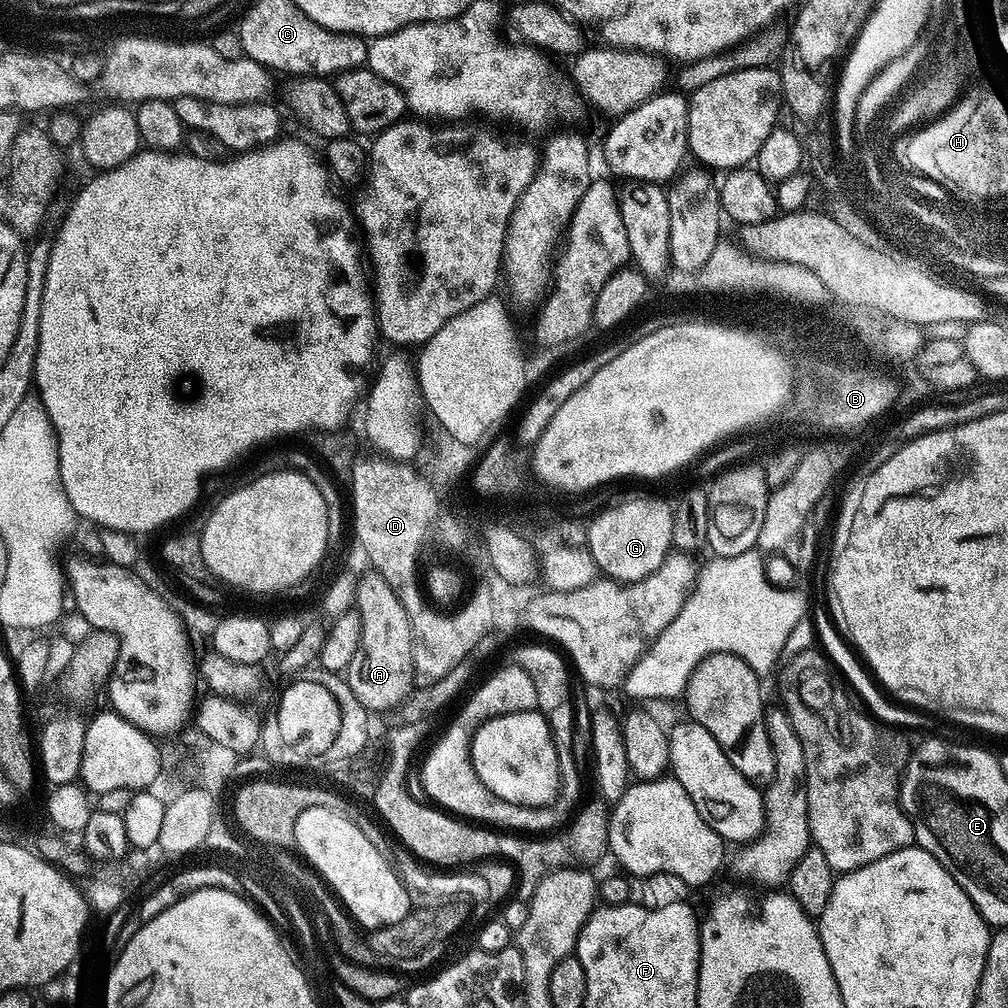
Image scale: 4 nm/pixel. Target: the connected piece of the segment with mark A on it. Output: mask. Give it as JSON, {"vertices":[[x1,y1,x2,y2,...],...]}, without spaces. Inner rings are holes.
{"vertices":[[368,570,356,581,354,611,362,620,362,640,346,673,350,690,369,713,384,712,387,708,399,709,412,691,416,676,412,665,410,618,406,610,402,610,402,602,390,582,374,570]]}

